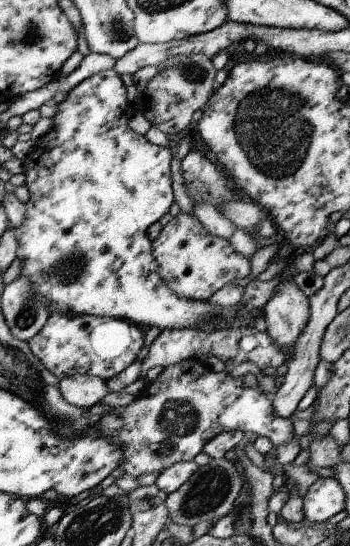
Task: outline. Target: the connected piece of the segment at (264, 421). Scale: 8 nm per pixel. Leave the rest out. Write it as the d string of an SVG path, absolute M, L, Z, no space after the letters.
M197 358L180 361L167 366L135 399L125 407L112 407L106 414L95 419L97 434L109 439L122 450L119 466L130 476L138 477L145 472L160 472L180 461L191 461L198 453L203 452L204 445L217 434L229 430L243 430L269 438L273 446L288 444L295 437L290 418L275 415L272 401L266 398L266 392L259 386L244 387L242 377L230 378L226 370L204 363Z

